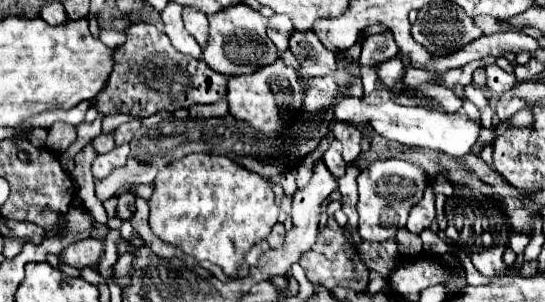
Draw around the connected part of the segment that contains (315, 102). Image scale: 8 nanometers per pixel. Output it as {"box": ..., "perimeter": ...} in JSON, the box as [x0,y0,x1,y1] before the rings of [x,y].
{"box":[305,71,363,113],"perimeter":[[[333,71],[323,77],[313,77],[305,83],[305,113],[323,113],[329,109],[335,95],[357,95],[363,97],[361,79],[351,77],[345,71]]]}

